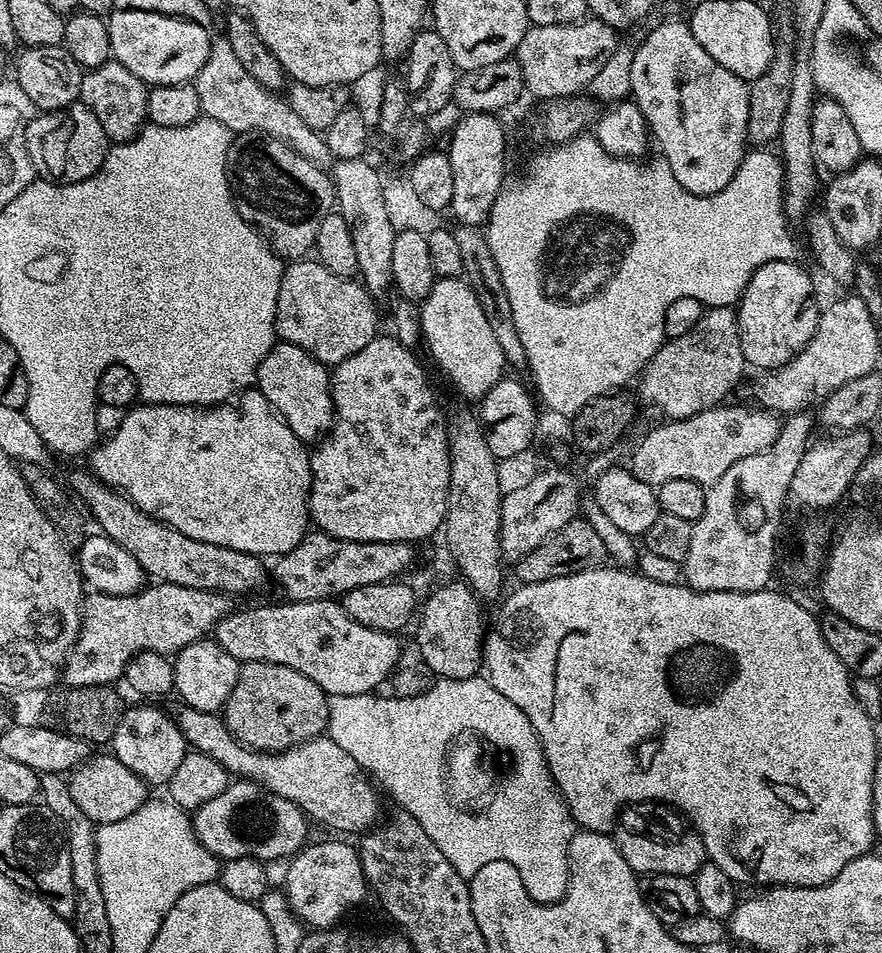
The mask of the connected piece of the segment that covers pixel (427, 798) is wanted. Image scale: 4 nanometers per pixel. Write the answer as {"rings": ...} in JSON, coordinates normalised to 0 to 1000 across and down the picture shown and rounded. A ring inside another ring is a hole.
{"rings":[[[541,707],[527,714],[500,714],[495,712],[488,725],[474,732],[460,732],[454,735],[443,728],[418,728],[416,730],[378,730],[372,737],[372,749],[374,759],[370,765],[371,771],[375,772],[401,800],[409,802],[416,809],[418,815],[424,816],[425,822],[432,828],[438,827],[442,834],[450,839],[457,851],[464,852],[477,865],[483,875],[488,877],[489,884],[501,892],[501,896],[509,902],[515,913],[527,921],[533,921],[551,909],[551,905],[573,902],[587,913],[601,942],[605,942],[611,949],[628,949],[637,943],[644,933],[644,885],[655,871],[655,866],[644,852],[644,845],[638,838],[630,837],[627,842],[621,834],[627,834],[628,824],[625,814],[621,813],[621,801],[617,794],[617,785],[608,773],[605,762],[601,762],[601,753],[574,732],[574,728],[565,728],[560,720],[548,708]]]}

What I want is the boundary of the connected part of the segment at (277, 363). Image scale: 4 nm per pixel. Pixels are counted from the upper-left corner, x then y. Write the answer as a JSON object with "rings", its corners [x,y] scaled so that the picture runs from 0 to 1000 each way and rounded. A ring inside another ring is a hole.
{"rings":[[[321,359],[310,361],[293,384],[289,406],[302,418],[305,429],[321,441],[322,448],[342,464],[362,463],[375,450],[379,429],[374,386],[347,371],[347,367]]]}

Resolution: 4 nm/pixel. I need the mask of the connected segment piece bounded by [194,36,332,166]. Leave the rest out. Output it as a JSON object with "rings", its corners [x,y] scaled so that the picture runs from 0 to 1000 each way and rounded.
{"rings":[[[246,39],[235,59],[234,68],[220,85],[224,94],[228,119],[243,127],[252,128],[265,141],[273,139],[302,140],[306,144],[324,149],[331,156],[361,173],[375,169],[376,163],[364,140],[347,131],[327,109],[323,102],[303,93],[276,70],[256,39]]]}

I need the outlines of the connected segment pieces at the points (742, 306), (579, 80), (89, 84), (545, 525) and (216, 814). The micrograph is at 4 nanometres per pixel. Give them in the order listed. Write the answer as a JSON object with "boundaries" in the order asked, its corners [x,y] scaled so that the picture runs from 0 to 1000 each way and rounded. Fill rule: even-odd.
{"boundaries":[[[[902,273],[868,275],[868,279],[864,279],[854,288],[838,313],[834,329],[834,336],[839,340],[839,358],[845,383],[853,385],[854,382],[857,386],[866,386],[865,388],[885,386],[888,382],[897,380],[918,360],[931,328],[924,315],[922,291],[922,286],[916,286]]],[[[675,19],[656,21],[654,25],[638,25],[637,27],[601,27],[585,50],[583,61],[590,66],[594,79],[594,87],[600,98],[613,101],[617,107],[629,107],[636,103],[653,103],[658,97],[666,93],[673,86],[678,73],[687,69],[693,63],[696,52],[701,49],[700,30],[693,25],[684,25]]],[[[126,61],[110,71],[96,75],[90,108],[96,109],[107,124],[111,124],[111,129],[116,131],[116,136],[120,136],[127,151],[142,151],[166,133],[168,94],[169,89],[162,88],[152,78],[147,78],[147,73],[143,73],[143,69]]],[[[626,489],[622,495],[612,495],[609,499],[603,499],[599,508],[591,512],[585,512],[582,516],[573,515],[567,527],[567,578],[573,584],[580,583],[582,589],[592,587],[601,577],[615,573],[619,565],[624,565],[637,552],[642,552],[647,546],[654,545],[655,538],[660,533],[658,525],[658,508],[643,495],[639,489]]],[[[276,816],[264,817],[247,837],[238,837],[218,856],[218,870],[229,888],[254,905],[276,898],[287,898],[298,905],[330,900],[346,889],[349,868],[351,861],[337,844]]]]}

